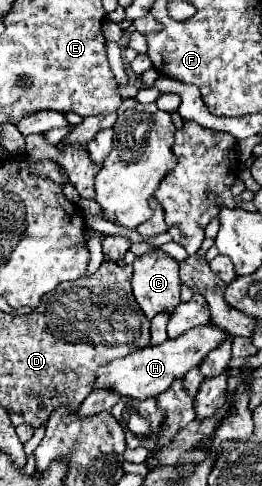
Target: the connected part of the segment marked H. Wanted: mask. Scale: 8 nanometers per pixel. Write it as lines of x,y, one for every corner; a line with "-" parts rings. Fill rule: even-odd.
203,324
187,330
187,334
181,334
179,338
171,340
167,338
163,344
157,346
147,346
141,350
135,350
127,354
125,358
119,358
103,368
99,368
95,388
115,388
121,396
131,396
145,400
149,396
159,396
165,392
177,378
183,378
189,370
197,368
211,350
219,348
227,338
231,338
229,332
221,330
215,324

